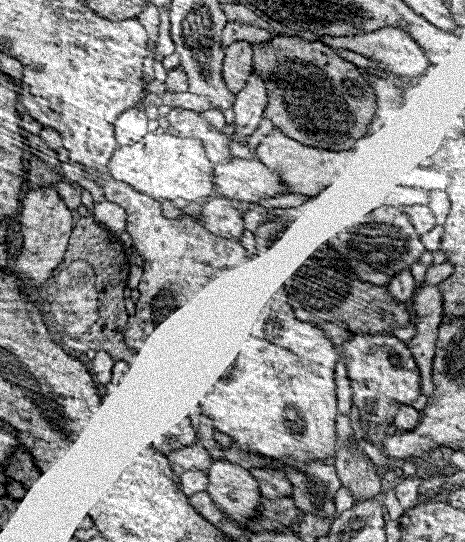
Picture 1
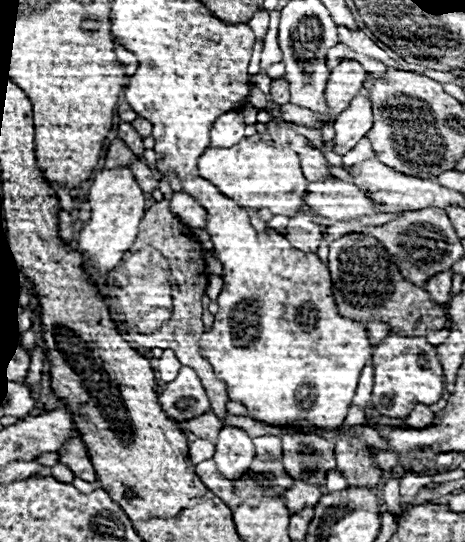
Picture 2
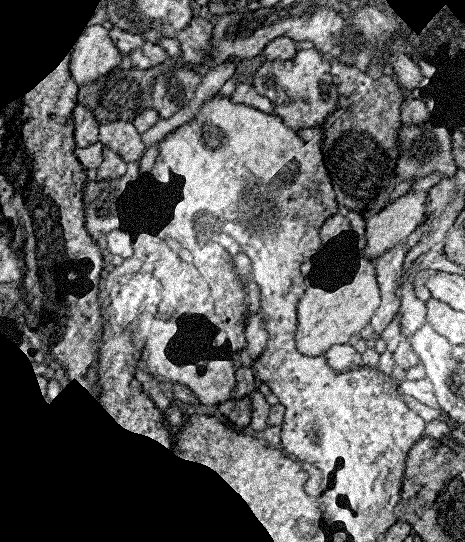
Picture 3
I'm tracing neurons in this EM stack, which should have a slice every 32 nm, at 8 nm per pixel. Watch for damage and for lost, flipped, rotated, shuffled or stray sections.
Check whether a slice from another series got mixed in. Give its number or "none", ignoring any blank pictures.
none

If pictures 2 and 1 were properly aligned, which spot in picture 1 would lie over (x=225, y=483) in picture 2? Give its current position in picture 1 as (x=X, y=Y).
(x=227, y=516)

